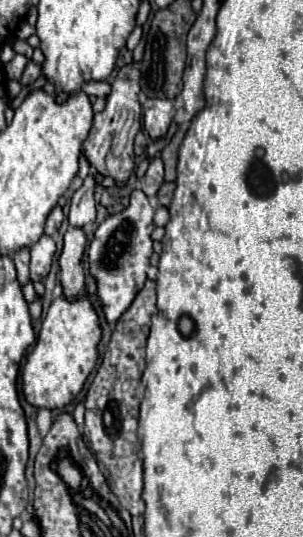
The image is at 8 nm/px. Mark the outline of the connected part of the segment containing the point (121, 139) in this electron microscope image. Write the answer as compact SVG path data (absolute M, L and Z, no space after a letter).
M124 66L116 80L112 82L112 92L106 98L106 108L98 114L94 114L94 124L92 130L82 144L82 154L88 160L90 168L94 168L102 176L114 178L118 188L124 188L128 182L132 170L134 170L134 136L140 130L140 102L138 102L138 92L140 92L140 72L136 68Z

